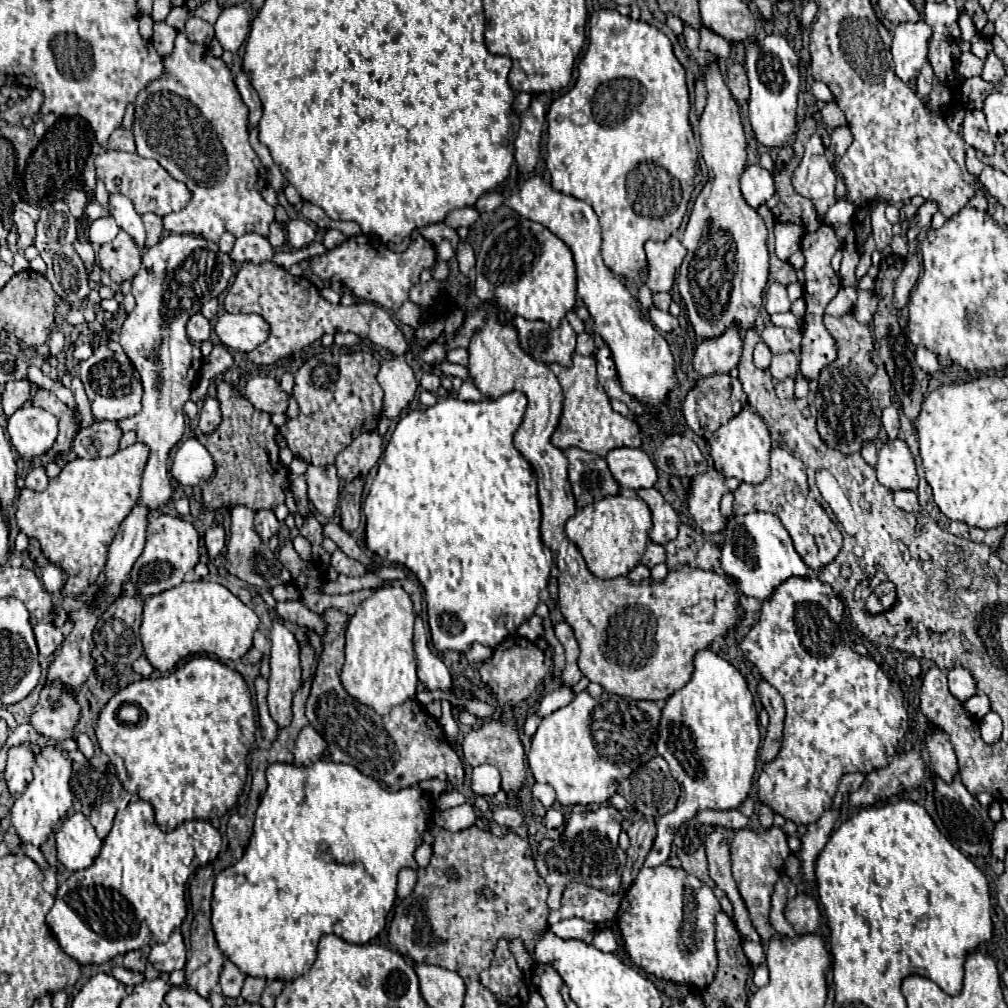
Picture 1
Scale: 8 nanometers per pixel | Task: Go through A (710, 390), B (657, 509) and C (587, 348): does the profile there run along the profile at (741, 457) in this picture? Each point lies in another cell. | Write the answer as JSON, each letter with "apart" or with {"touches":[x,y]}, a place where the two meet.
{"A":{"touches":[727,421]},"B":"apart","C":"apart"}

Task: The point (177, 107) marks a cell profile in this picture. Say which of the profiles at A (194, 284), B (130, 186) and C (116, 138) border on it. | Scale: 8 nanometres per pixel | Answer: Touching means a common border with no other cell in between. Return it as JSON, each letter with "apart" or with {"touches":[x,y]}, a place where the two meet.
{"A":{"touches":[193,234]},"B":{"touches":[172,177]},"C":{"touches":[134,140]}}

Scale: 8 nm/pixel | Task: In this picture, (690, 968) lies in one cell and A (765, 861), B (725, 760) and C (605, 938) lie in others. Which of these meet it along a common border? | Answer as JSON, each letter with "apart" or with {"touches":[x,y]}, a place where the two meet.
{"A":"apart","B":{"touches":[654,866]},"C":{"touches":[617,934]}}

